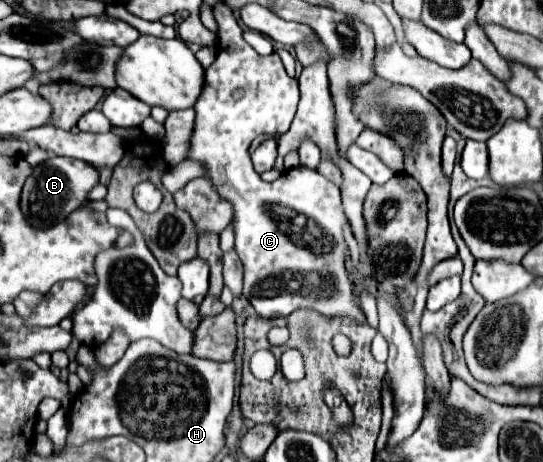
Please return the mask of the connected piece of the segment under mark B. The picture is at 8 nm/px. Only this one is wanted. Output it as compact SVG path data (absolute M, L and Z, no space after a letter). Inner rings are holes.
M56 156L38 164L32 176L26 180L22 190L22 212L34 228L52 228L62 222L70 212L74 212L88 196L88 192L98 184L100 170L92 164L76 158Z

